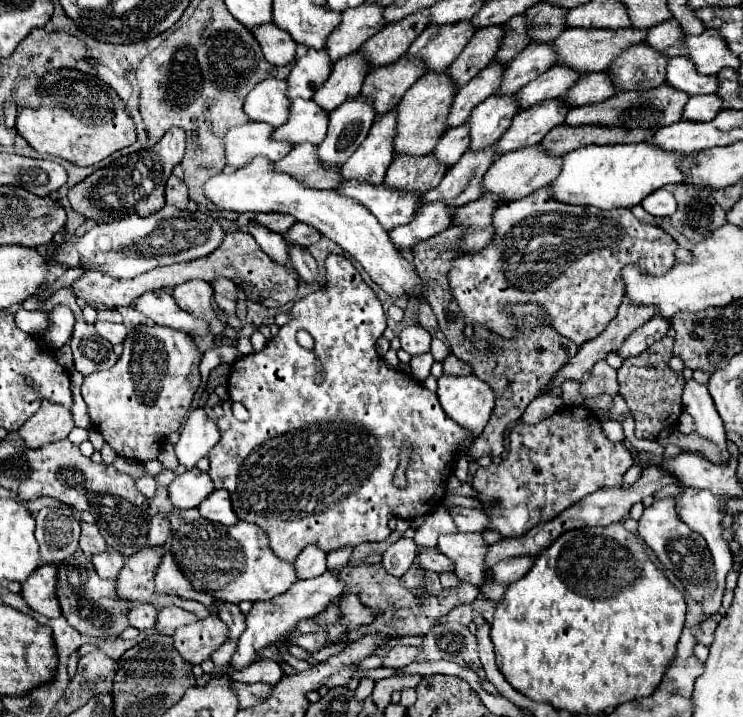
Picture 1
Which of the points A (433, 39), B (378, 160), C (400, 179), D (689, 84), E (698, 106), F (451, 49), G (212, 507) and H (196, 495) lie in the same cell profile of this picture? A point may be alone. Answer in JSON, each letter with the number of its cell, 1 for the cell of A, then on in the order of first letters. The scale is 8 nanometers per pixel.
{"A":1,"B":2,"C":3,"D":4,"E":5,"F":1,"G":6,"H":7}

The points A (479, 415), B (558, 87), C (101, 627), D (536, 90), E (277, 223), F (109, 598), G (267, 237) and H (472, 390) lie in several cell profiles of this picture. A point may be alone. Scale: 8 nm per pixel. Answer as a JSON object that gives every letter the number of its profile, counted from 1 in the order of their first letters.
{"A":1,"B":2,"C":3,"D":2,"E":4,"F":3,"G":5,"H":1}

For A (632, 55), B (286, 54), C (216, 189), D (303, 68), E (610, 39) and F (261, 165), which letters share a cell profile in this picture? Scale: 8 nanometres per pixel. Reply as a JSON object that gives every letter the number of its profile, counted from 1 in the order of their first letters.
{"A":1,"B":2,"C":3,"D":4,"E":5,"F":3}

